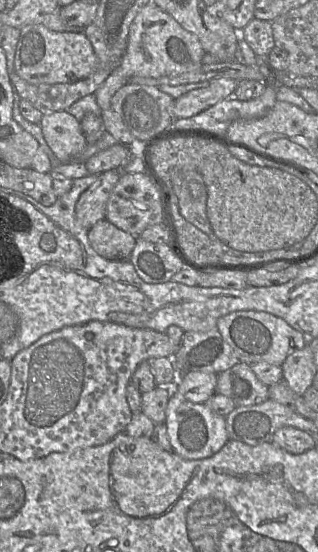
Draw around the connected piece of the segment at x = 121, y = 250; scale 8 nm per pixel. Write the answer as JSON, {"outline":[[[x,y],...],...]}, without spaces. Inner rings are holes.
{"outline":[[[106,218],[88,230],[88,240],[94,251],[108,260],[127,260],[132,253],[136,237],[119,229]]]}

